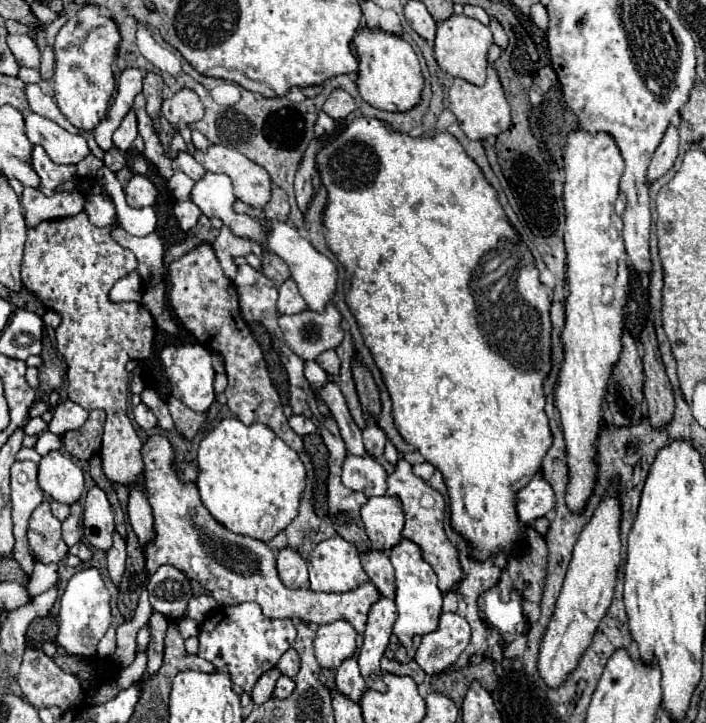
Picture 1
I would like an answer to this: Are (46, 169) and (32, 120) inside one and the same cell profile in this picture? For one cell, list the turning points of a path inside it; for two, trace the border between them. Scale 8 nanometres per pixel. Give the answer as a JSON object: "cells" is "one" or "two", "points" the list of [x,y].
{"cells":"two","points":[[34,146],[40,145],[43,147],[51,161],[59,165],[76,164]]}

